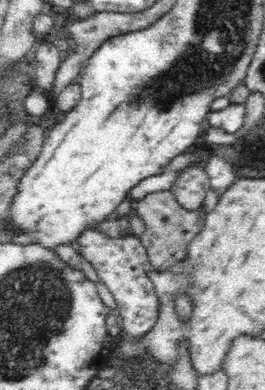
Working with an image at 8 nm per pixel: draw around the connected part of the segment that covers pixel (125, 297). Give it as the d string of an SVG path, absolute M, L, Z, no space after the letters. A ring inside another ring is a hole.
M94 227L85 230L74 244L80 256L92 264L99 281L104 283L115 299L122 333L139 338L152 331L159 312L159 301L152 281L146 273L152 272L149 256L140 239L125 233L121 238L107 237Z

